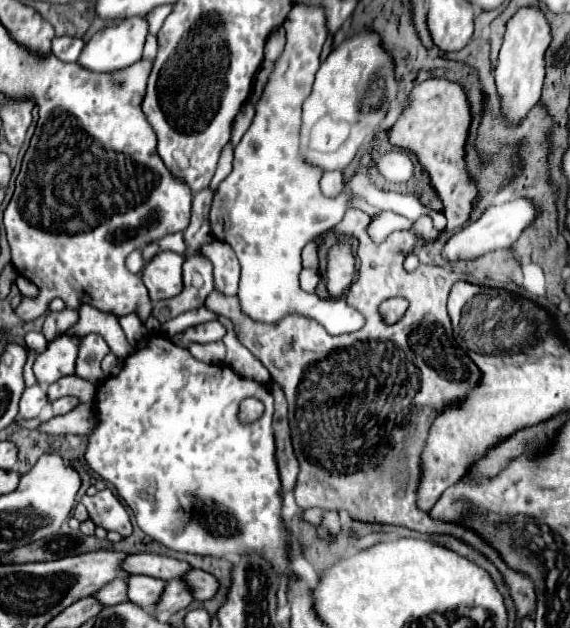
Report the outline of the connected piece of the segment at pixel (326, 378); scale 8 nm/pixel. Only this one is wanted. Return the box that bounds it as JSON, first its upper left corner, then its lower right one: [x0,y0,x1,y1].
[206,209,536,604]

